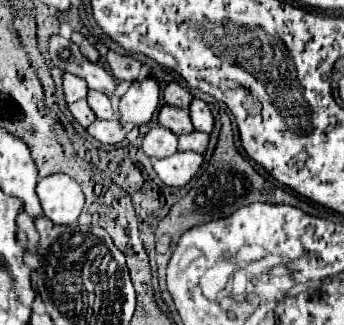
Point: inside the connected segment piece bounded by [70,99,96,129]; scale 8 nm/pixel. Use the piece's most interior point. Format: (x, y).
(82, 113)

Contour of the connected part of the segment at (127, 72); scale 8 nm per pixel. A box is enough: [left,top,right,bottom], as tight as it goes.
[106,51,142,83]

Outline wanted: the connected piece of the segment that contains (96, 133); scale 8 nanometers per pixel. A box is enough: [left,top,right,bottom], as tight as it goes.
[88,119,126,145]

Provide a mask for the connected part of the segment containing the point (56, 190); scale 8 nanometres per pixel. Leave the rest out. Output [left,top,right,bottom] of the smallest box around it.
[36,175,84,225]

